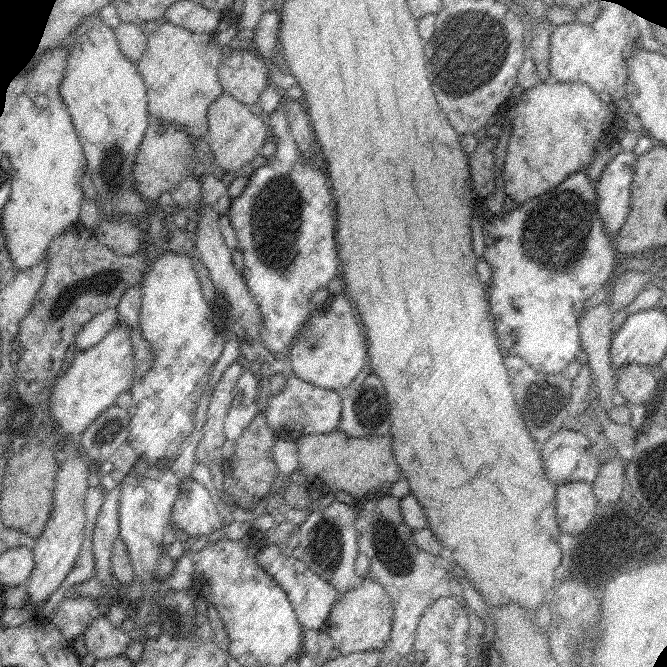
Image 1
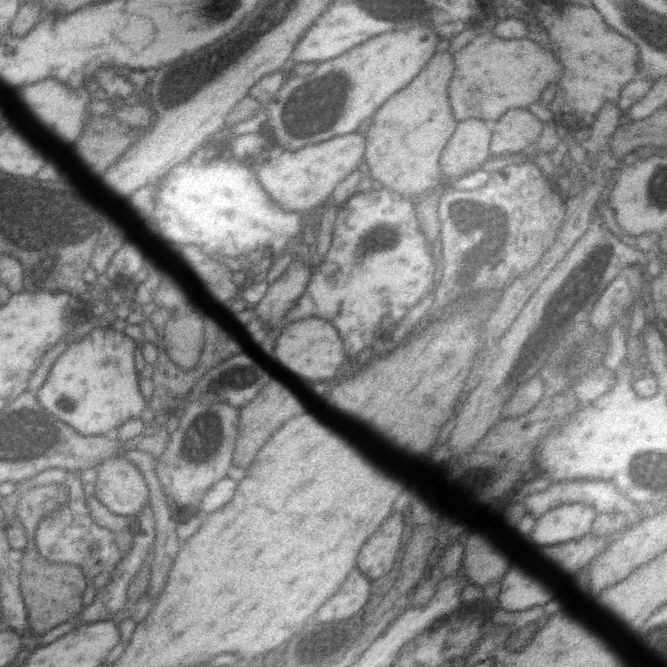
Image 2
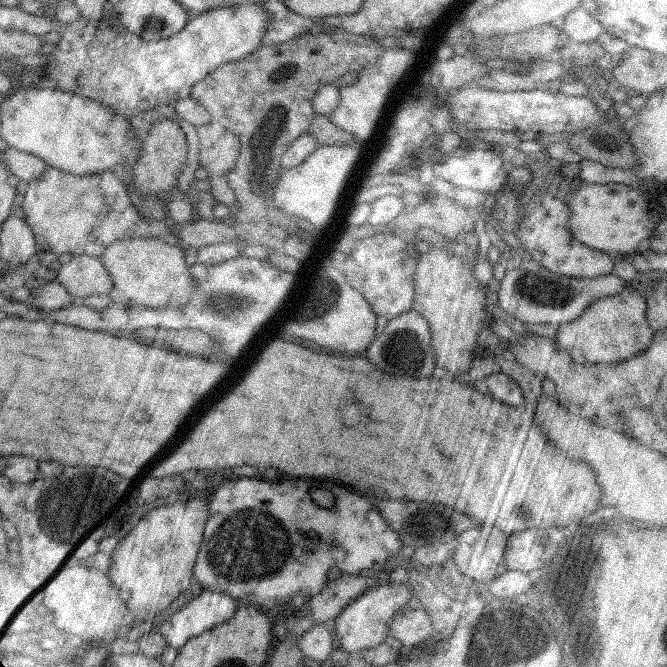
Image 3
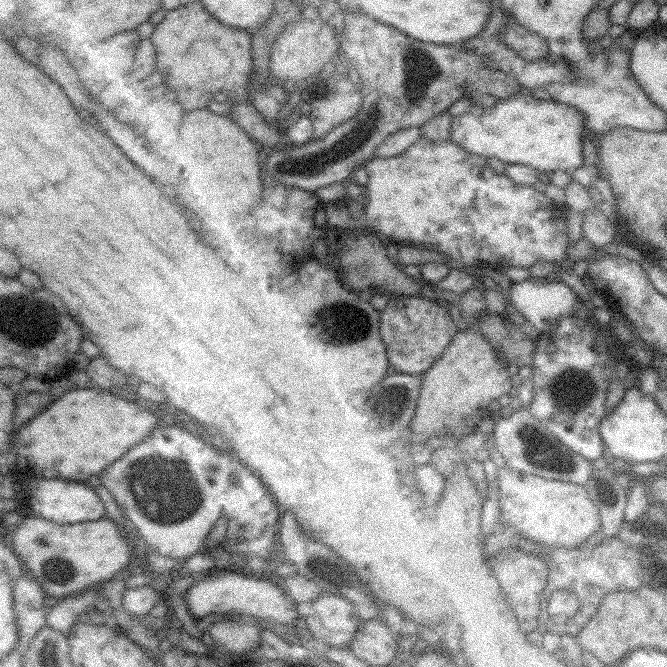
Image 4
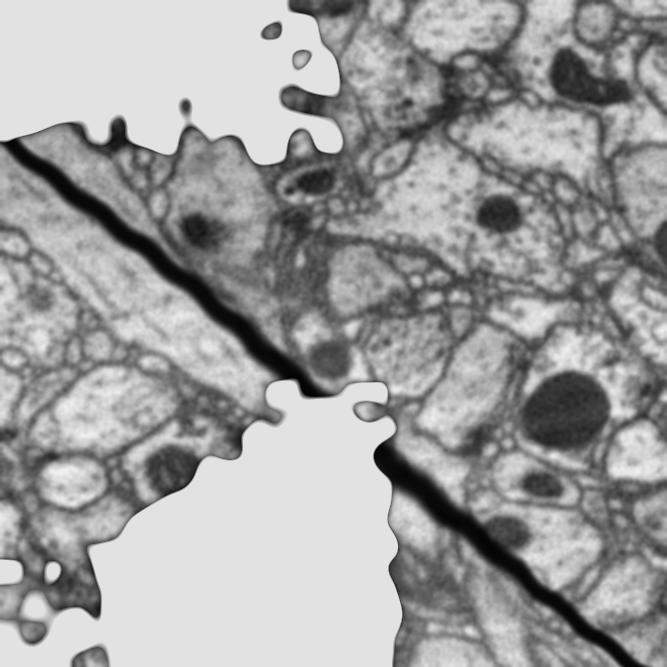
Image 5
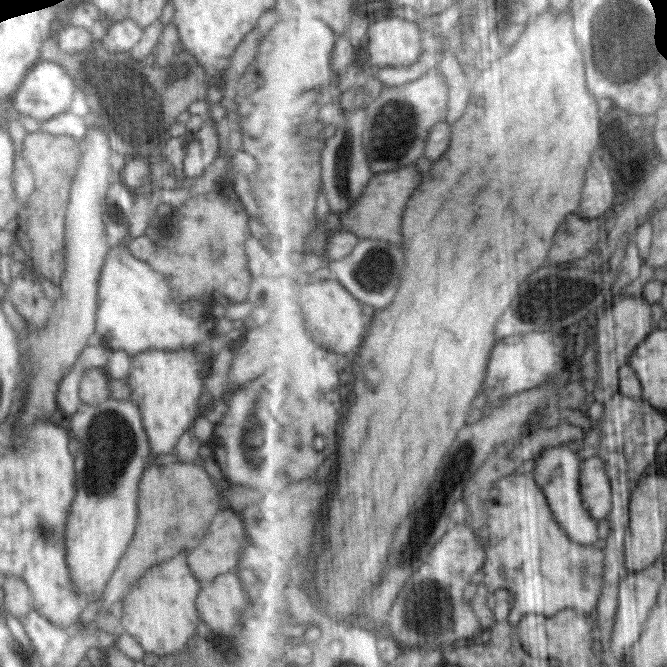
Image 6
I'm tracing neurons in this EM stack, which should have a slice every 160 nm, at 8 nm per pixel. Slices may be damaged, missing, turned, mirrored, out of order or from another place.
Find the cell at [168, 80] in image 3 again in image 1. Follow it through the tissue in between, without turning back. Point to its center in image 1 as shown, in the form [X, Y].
[27, 120]

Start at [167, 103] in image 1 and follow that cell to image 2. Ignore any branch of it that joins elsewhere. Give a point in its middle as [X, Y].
[491, 76]

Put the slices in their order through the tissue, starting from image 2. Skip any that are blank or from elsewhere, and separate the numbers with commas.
2, 6, 1, 3, 4, 5

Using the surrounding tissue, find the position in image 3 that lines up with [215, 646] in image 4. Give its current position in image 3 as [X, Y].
[409, 646]

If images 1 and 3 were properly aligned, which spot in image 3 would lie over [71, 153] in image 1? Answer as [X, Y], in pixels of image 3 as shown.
[138, 100]

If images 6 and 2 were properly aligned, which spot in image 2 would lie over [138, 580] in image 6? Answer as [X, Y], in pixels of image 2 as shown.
[458, 66]

